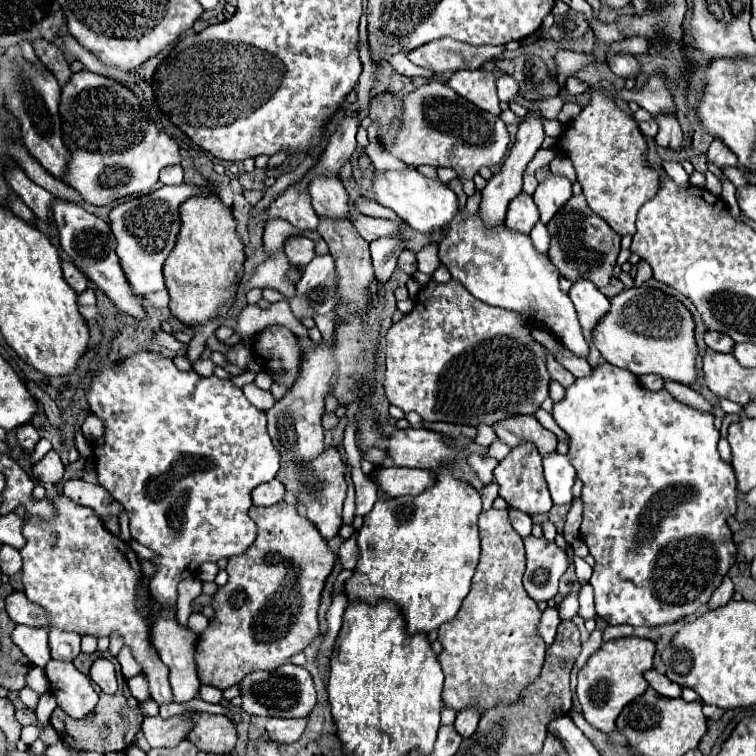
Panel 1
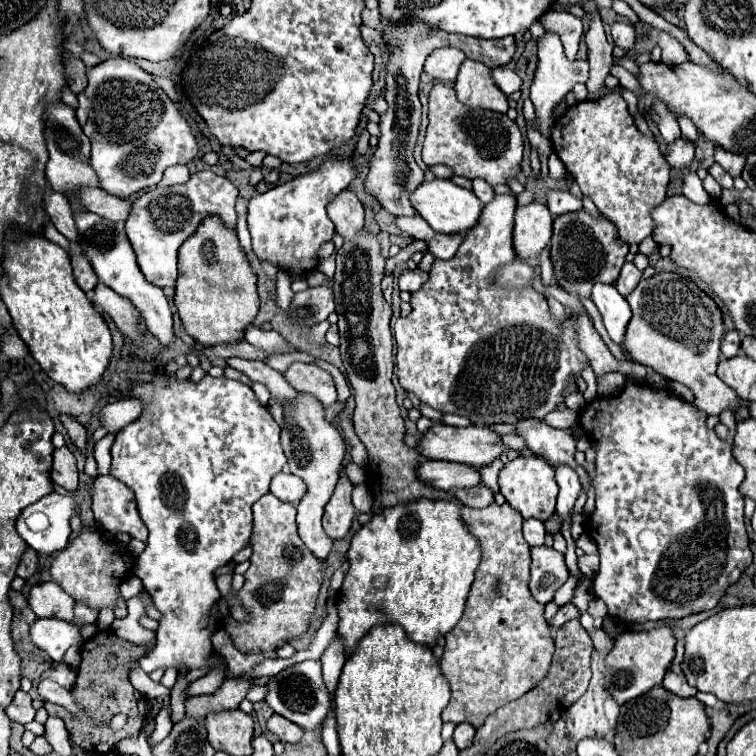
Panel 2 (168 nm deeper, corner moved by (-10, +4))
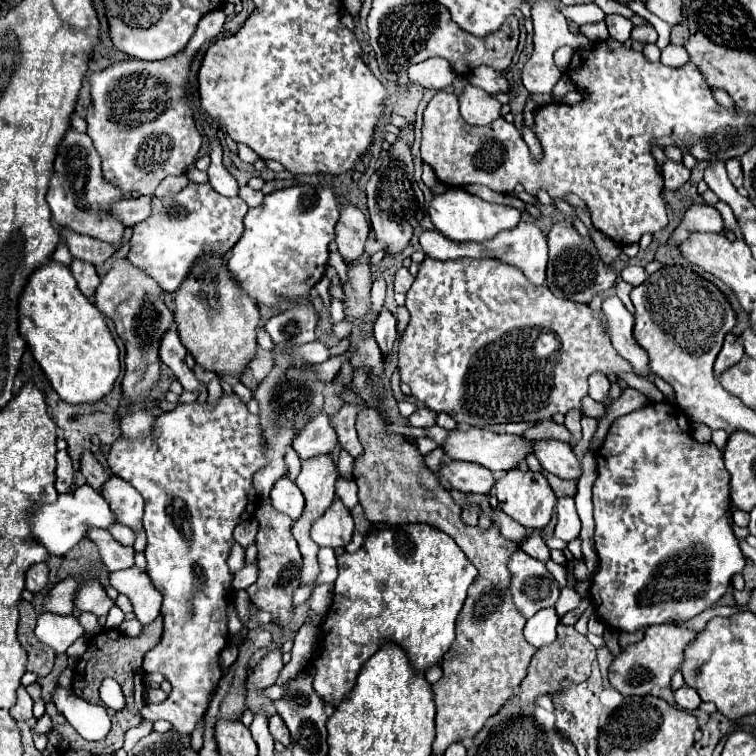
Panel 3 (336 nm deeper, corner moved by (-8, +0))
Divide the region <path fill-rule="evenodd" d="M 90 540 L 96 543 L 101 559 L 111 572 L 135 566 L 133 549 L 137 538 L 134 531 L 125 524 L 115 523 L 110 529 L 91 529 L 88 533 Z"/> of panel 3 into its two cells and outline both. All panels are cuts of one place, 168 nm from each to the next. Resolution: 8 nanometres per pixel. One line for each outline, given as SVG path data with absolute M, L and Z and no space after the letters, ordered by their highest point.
M115 523L110 529L110 534L122 546L133 547L134 541L137 538L137 531L134 531L125 524Z
M91 529L88 533L90 540L96 543L101 559L111 572L135 566L133 547L122 546L110 534L109 529Z

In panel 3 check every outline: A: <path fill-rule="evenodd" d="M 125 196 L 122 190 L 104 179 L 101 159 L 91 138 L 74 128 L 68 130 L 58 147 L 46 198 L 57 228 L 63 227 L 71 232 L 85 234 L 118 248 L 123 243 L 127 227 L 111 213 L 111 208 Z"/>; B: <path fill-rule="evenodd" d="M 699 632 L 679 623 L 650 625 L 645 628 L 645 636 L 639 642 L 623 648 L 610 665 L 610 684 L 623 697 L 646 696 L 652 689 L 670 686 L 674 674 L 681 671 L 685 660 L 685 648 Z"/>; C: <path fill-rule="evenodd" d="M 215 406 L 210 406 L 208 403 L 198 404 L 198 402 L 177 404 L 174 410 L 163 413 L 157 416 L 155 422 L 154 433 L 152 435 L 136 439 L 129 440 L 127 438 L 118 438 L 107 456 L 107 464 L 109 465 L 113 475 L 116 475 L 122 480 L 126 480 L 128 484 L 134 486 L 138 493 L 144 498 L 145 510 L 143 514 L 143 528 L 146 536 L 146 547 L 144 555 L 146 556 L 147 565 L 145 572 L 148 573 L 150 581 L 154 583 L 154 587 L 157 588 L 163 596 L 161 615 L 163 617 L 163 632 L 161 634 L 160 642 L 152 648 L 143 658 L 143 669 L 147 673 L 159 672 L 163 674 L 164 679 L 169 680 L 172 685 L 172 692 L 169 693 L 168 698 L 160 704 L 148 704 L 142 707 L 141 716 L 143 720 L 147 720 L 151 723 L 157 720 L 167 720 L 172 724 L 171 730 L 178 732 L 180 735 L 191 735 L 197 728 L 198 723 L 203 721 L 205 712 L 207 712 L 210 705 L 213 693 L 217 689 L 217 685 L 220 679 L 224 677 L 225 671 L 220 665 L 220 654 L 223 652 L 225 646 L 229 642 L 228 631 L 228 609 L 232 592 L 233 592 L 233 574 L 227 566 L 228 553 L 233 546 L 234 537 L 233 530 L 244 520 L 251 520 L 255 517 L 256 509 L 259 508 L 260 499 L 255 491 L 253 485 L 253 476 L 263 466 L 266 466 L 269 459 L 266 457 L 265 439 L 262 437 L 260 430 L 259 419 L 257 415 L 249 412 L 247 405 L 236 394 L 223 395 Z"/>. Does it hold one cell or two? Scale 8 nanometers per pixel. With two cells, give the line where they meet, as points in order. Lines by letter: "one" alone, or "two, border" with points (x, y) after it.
A: one
B: one
C: one

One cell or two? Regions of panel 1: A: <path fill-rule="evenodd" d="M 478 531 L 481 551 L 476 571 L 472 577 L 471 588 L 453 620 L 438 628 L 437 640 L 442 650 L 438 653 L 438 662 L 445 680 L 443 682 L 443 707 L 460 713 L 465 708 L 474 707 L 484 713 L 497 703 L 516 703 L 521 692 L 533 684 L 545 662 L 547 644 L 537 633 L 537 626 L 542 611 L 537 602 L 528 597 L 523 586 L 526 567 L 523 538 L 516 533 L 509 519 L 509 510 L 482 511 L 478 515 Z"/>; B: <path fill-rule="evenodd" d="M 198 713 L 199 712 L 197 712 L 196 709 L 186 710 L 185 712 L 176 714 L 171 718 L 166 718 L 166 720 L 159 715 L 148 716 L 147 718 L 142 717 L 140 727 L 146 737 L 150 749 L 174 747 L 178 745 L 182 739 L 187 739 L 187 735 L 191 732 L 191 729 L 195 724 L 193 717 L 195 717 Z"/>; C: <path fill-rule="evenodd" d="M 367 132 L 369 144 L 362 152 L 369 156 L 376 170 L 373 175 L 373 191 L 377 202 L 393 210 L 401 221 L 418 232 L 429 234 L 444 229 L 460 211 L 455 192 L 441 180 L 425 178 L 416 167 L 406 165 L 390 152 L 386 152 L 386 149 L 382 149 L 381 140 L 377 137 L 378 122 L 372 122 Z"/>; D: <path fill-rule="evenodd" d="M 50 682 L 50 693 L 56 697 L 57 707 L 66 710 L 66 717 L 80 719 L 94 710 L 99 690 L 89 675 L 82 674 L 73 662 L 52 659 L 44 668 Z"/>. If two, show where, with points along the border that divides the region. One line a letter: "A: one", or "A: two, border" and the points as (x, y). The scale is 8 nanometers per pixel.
A: one
B: one
C: two, border (407, 166), (403, 169), (392, 168), (386, 171), (376, 171)
D: one

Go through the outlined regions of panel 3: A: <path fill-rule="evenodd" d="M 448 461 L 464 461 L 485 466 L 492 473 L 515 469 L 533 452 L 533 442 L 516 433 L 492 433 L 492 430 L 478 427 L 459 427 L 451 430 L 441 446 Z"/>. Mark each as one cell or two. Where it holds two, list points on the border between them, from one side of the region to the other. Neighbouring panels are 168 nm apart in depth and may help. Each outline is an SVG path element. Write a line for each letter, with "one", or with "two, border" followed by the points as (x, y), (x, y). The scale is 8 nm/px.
A: one

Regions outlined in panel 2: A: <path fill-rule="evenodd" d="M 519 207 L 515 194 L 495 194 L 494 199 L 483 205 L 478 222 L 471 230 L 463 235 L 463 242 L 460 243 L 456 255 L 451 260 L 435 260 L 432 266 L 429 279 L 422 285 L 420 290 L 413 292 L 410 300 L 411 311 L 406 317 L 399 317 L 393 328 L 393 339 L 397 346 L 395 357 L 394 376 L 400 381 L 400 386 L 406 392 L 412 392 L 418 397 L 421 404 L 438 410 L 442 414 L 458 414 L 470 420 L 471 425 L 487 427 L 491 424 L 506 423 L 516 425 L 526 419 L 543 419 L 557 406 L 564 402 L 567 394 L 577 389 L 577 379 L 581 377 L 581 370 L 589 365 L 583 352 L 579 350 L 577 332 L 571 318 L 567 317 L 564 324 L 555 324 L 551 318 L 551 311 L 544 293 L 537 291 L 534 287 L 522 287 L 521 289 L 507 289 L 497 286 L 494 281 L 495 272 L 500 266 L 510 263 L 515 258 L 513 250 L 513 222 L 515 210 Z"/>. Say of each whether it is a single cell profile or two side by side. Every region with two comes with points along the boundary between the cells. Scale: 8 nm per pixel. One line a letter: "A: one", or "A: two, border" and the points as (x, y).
A: one

